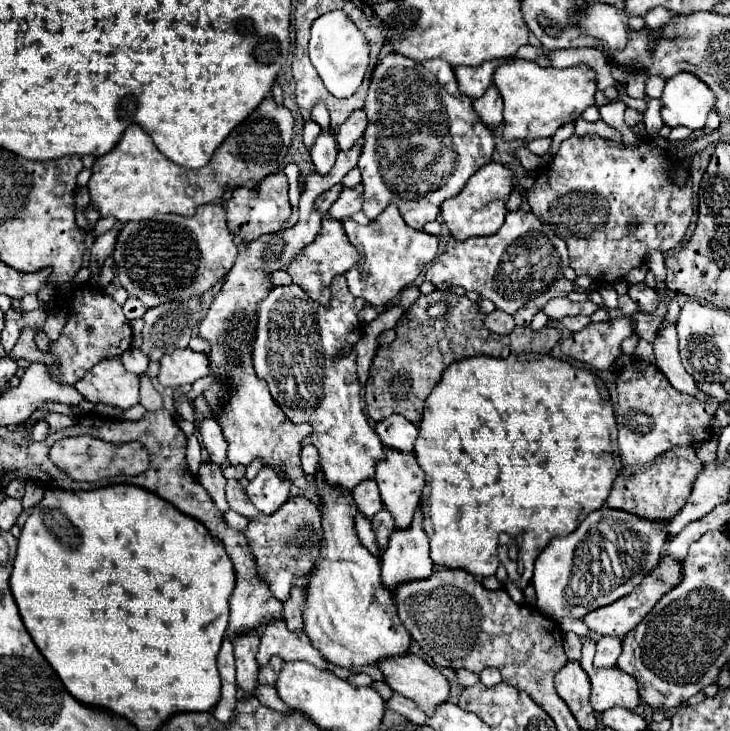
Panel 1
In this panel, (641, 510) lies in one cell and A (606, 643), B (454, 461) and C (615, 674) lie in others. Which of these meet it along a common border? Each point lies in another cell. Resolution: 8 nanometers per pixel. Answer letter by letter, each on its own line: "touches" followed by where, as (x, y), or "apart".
A: apart
B: touches (611, 486)
C: apart

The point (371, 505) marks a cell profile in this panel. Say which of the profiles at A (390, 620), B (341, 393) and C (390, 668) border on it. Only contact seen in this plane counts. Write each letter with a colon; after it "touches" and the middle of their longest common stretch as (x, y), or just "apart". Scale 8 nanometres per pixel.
A: touches (355, 502)
B: touches (361, 482)
C: apart

